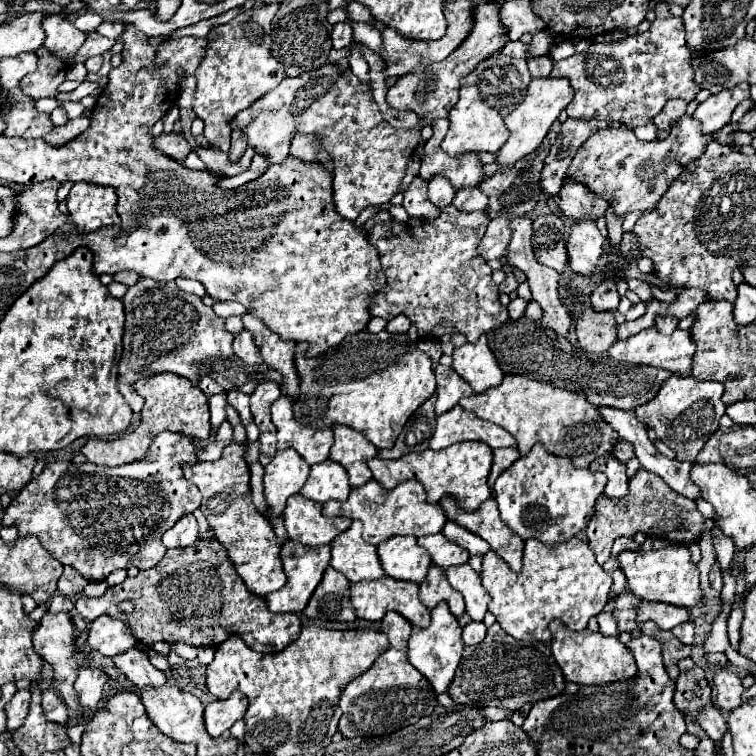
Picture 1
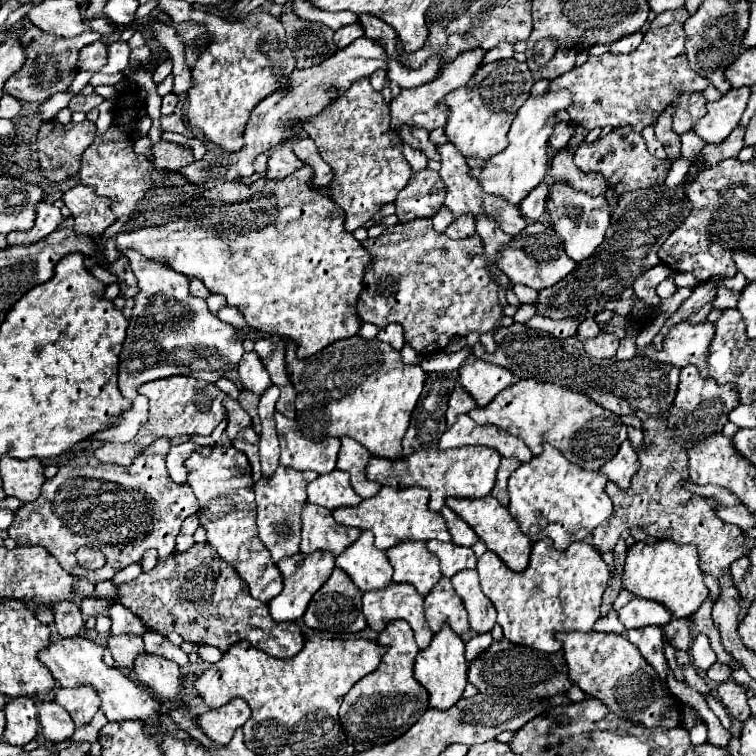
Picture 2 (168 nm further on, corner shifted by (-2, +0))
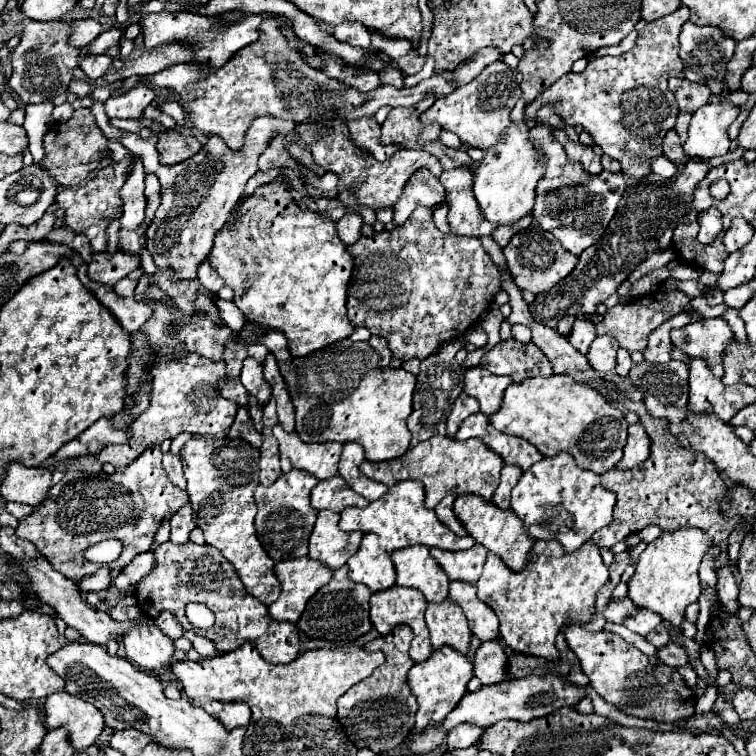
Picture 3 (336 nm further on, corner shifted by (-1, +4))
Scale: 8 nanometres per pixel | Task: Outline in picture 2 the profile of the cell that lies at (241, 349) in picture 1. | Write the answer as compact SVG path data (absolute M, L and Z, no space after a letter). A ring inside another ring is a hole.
M255 352L243 354L243 358L239 362L239 380L243 382L243 388L247 388L255 394L261 394L271 384L269 374Z

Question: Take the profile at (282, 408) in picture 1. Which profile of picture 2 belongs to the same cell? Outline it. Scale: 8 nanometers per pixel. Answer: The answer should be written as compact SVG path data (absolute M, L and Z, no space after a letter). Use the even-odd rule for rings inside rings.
M275 414L275 424L281 442L281 464L295 470L313 470L317 474L331 472L337 462L339 440L327 438L325 442L311 442L297 432L293 420L283 414Z

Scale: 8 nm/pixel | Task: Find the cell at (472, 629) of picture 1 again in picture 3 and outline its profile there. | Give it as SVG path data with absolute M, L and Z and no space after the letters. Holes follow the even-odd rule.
M498 640L482 642L474 656L474 676L486 684L498 684L504 682L504 666L508 664L508 656L502 650Z

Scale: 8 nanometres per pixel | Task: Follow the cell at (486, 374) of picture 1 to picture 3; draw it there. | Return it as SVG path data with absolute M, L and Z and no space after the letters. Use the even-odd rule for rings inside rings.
M476 366L466 370L464 392L468 392L472 398L480 402L480 412L492 416L496 410L500 410L500 402L508 384L512 384L512 378L494 376L486 368Z

